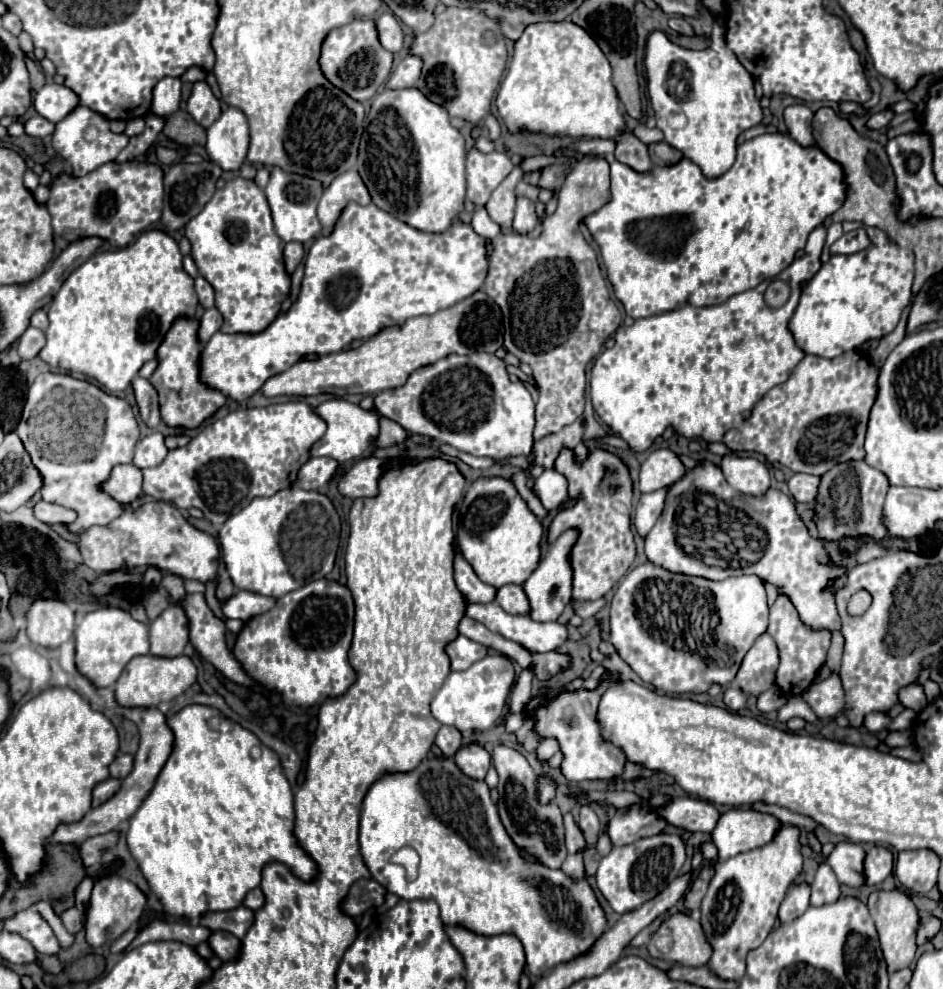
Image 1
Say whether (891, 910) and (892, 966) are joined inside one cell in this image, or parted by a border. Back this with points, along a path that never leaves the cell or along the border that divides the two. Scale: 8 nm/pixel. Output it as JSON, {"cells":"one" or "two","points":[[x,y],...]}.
{"cells":"one","points":[[901,959]]}

